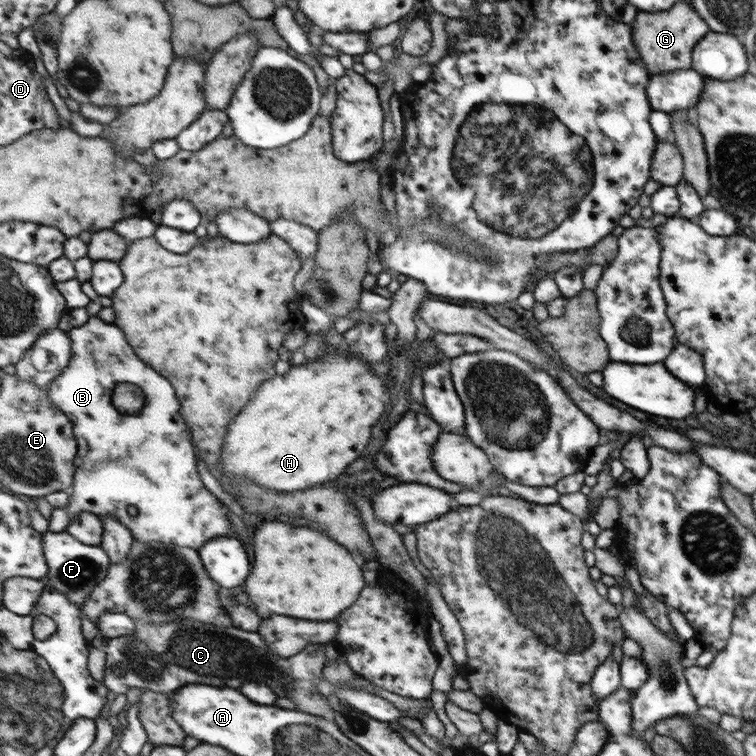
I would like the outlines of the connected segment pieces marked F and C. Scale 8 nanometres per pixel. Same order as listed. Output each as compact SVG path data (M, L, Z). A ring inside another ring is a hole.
M47 530L44 534L44 553L48 559L49 572L47 577L41 580L46 586L52 586L59 592L66 594L71 602L81 609L82 631L88 640L100 635L97 624L87 615L83 614L84 602L92 596L94 590L105 580L111 565L110 556L100 546L89 546L77 540L71 533L51 532Z
M145 619L135 621L136 633L110 639L105 649L106 674L103 684L115 695L125 695L133 687L174 694L193 682L221 688L241 688L243 684L255 680L271 686L279 698L292 700L297 711L332 721L333 714L327 698L319 696L313 688L317 685L317 679L323 676L325 643L305 646L297 660L297 656L277 656L259 633L247 632L227 623L209 626L201 621L189 620L177 620L171 624L150 623ZM179 676L185 676L185 680L179 680Z

